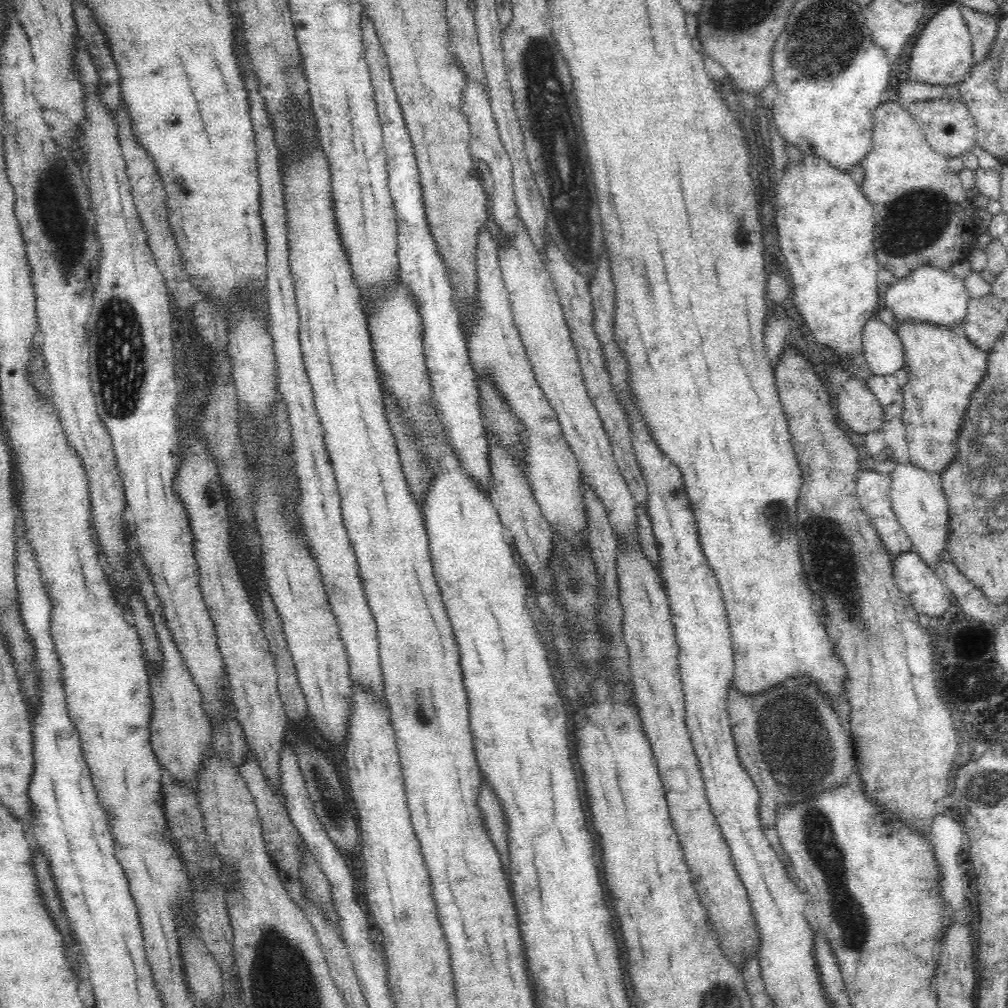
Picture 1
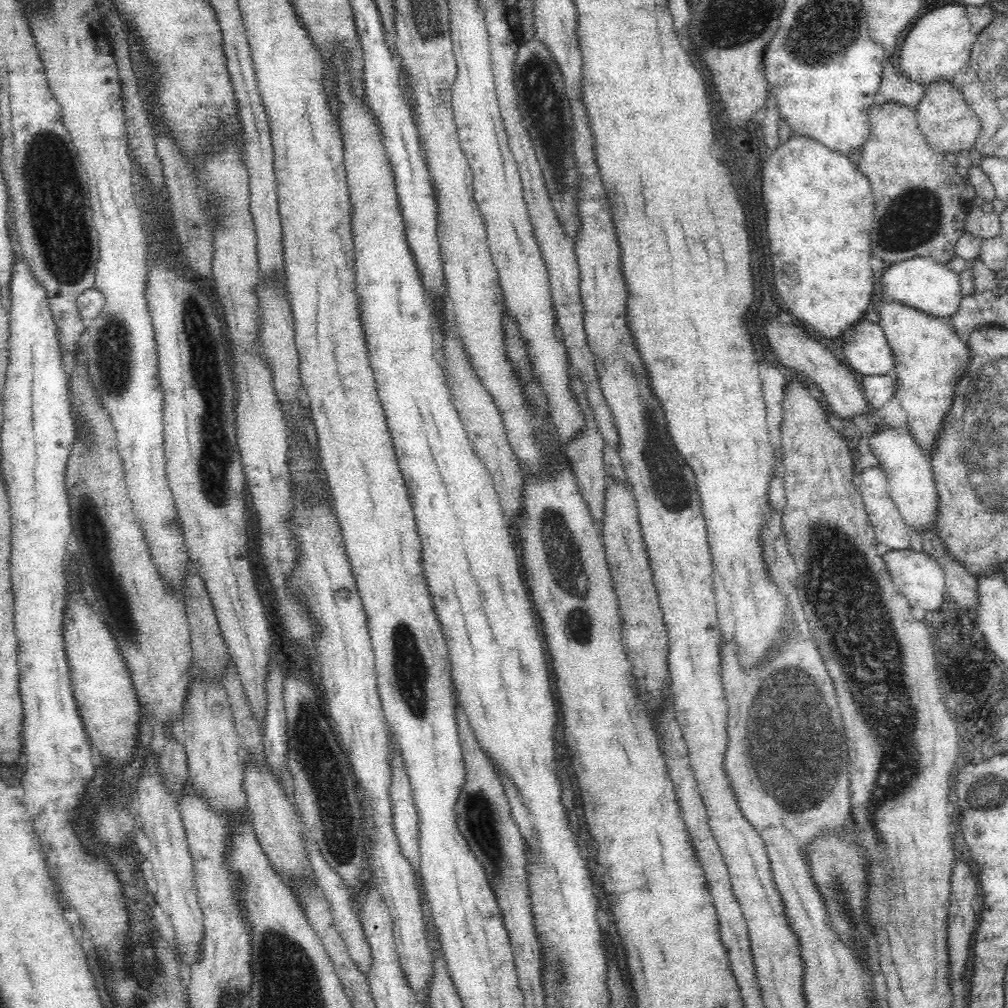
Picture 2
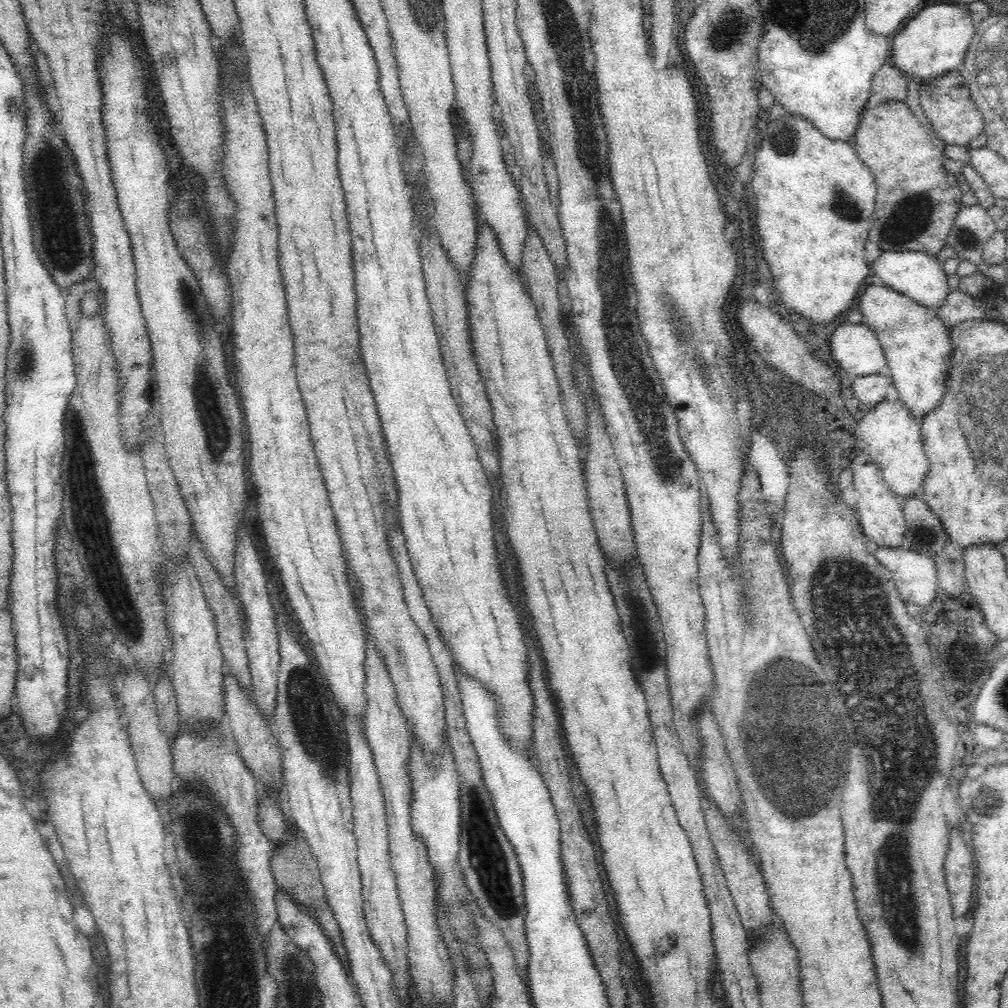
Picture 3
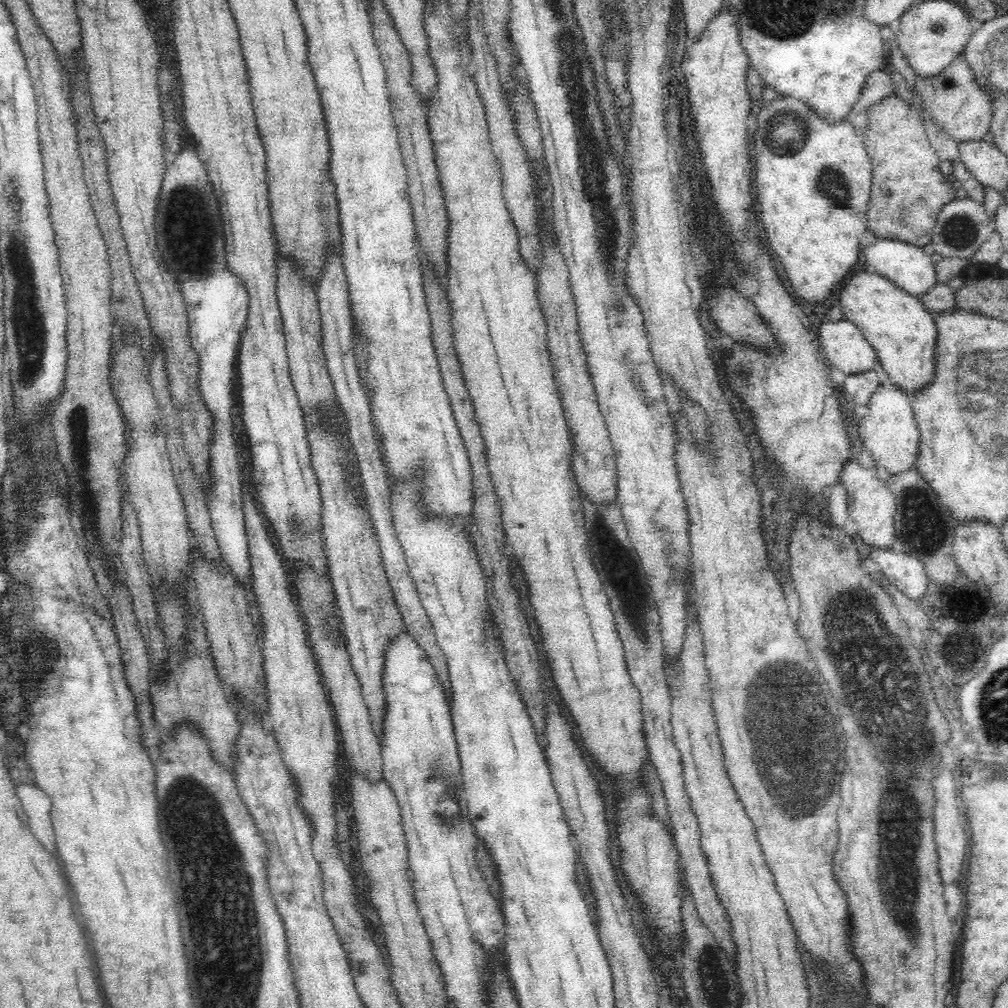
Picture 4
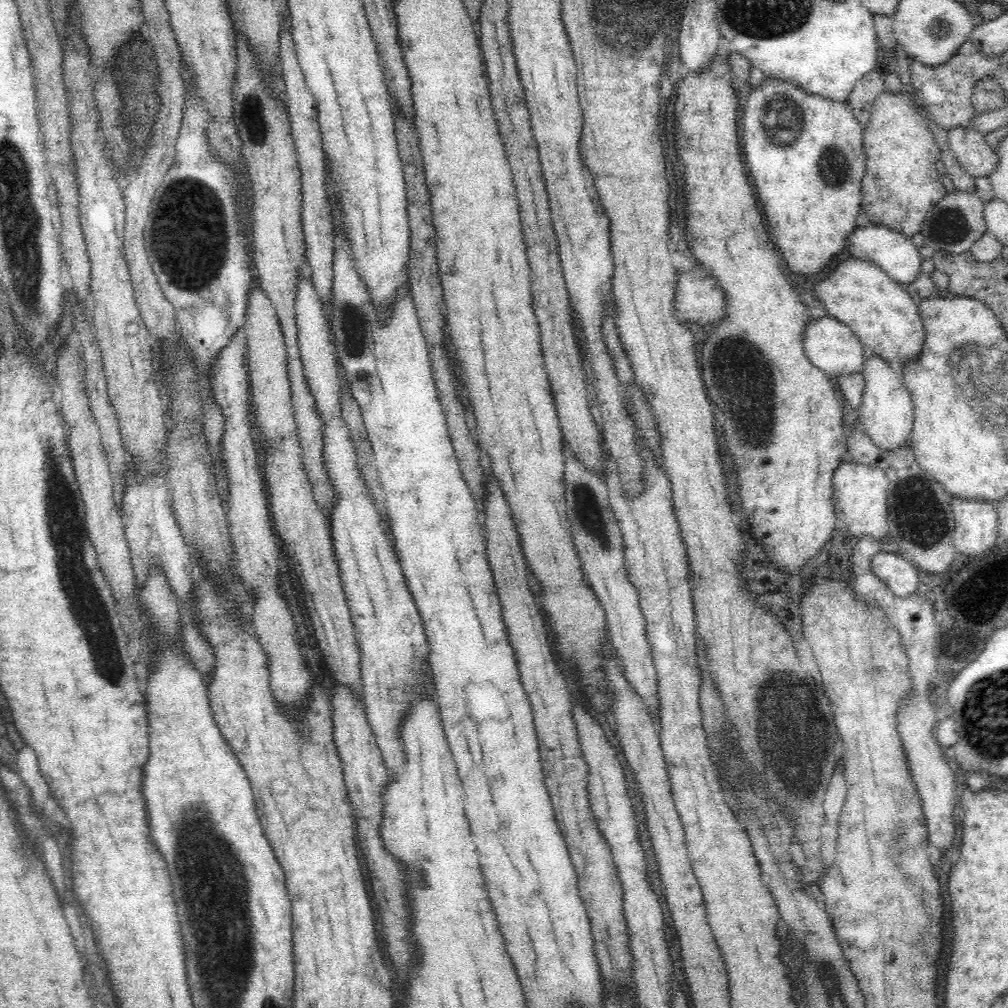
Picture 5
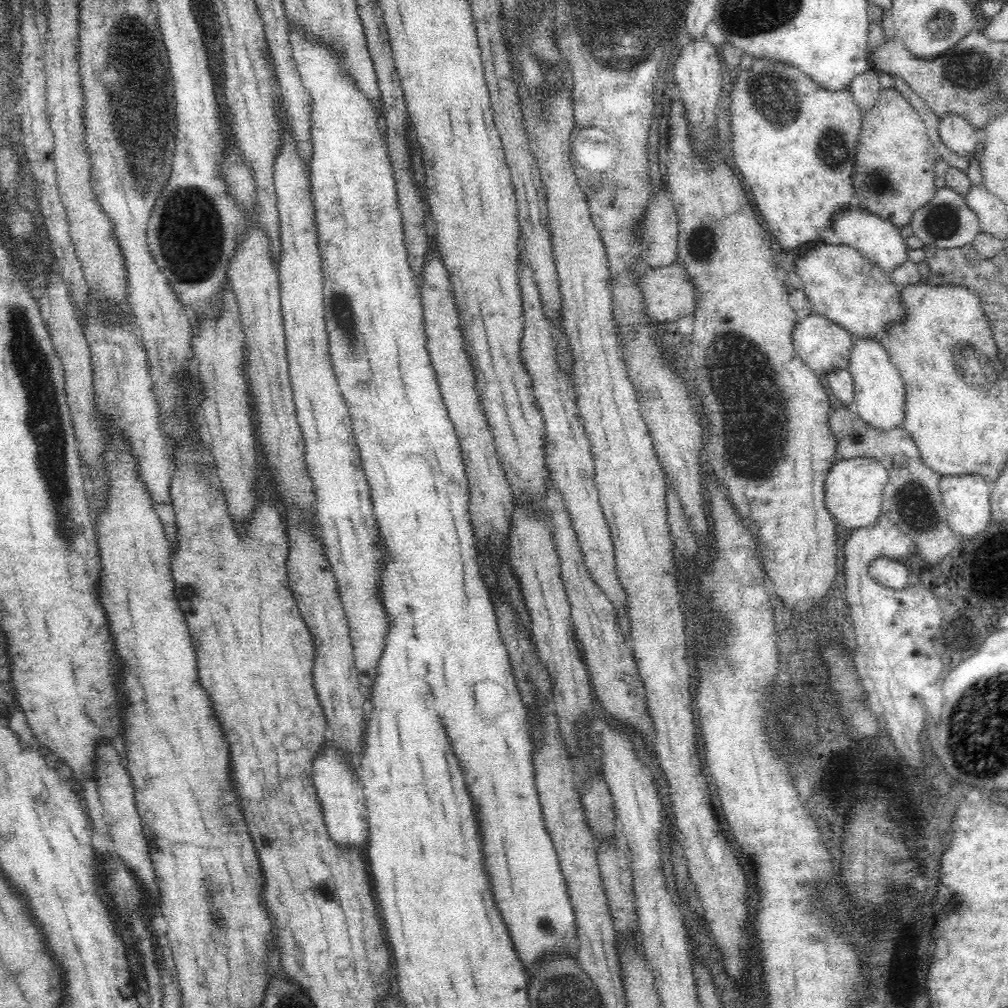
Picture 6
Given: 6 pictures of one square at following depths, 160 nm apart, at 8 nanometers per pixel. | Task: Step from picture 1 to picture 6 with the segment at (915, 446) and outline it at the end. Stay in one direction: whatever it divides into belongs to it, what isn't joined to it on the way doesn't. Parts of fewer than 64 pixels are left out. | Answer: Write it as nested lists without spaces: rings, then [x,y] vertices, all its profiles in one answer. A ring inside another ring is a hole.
[[[823,241],[804,247],[794,258],[795,274],[804,285],[813,312],[860,338],[880,337],[893,323],[905,318],[900,290],[877,265],[855,248]]]

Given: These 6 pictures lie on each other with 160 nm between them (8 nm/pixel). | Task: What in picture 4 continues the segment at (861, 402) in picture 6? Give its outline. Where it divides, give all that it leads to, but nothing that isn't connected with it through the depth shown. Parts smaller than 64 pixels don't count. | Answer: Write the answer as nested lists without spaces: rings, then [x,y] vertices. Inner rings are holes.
[[[881,384],[868,401],[868,412],[858,420],[862,446],[872,453],[872,458],[876,460],[878,466],[882,466],[891,474],[914,467],[918,454],[920,435],[913,415],[911,399],[910,395],[893,384],[890,386]]]

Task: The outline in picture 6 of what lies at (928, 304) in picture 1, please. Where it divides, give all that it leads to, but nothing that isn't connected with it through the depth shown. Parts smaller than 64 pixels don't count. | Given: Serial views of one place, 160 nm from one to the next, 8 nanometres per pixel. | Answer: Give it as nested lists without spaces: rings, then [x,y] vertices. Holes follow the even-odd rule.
[[[852,206],[846,210],[840,210],[832,214],[830,228],[818,231],[820,240],[828,244],[845,245],[855,248],[859,254],[869,259],[885,273],[894,271],[898,266],[907,262],[907,250],[905,240],[902,239],[898,227],[891,222],[885,221],[877,214],[864,207],[853,209]]]

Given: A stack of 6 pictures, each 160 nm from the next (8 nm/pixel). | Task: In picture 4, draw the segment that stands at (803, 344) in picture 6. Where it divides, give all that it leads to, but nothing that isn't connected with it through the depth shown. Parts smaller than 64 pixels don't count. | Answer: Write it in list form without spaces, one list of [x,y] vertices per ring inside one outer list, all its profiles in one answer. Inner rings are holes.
[[[848,320],[824,322],[817,330],[817,336],[824,358],[845,375],[866,372],[877,361],[876,351]]]

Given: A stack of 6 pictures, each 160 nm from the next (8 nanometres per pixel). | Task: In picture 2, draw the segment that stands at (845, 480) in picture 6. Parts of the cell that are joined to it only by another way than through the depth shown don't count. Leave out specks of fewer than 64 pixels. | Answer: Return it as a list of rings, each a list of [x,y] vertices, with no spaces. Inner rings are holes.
[[[879,466],[865,468],[861,472],[859,491],[869,523],[875,529],[876,542],[892,550],[908,549],[910,528],[890,498],[884,470]]]

